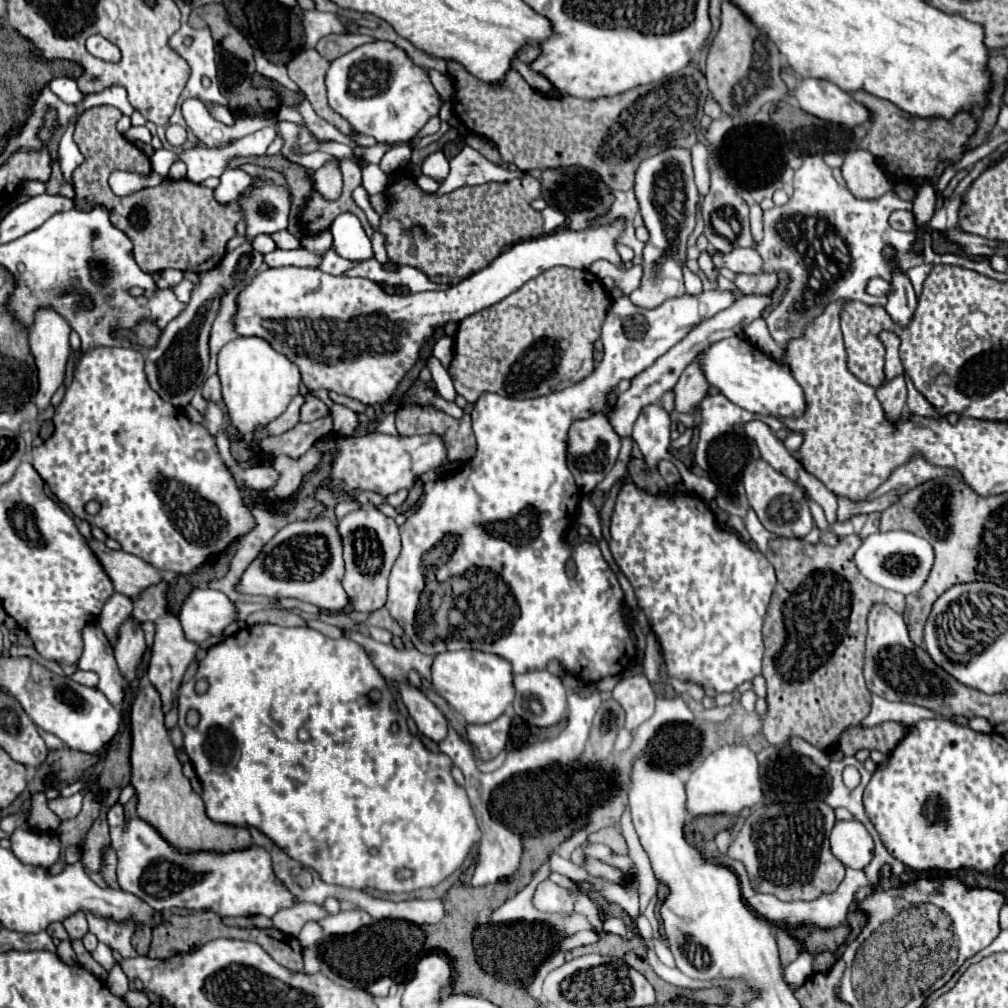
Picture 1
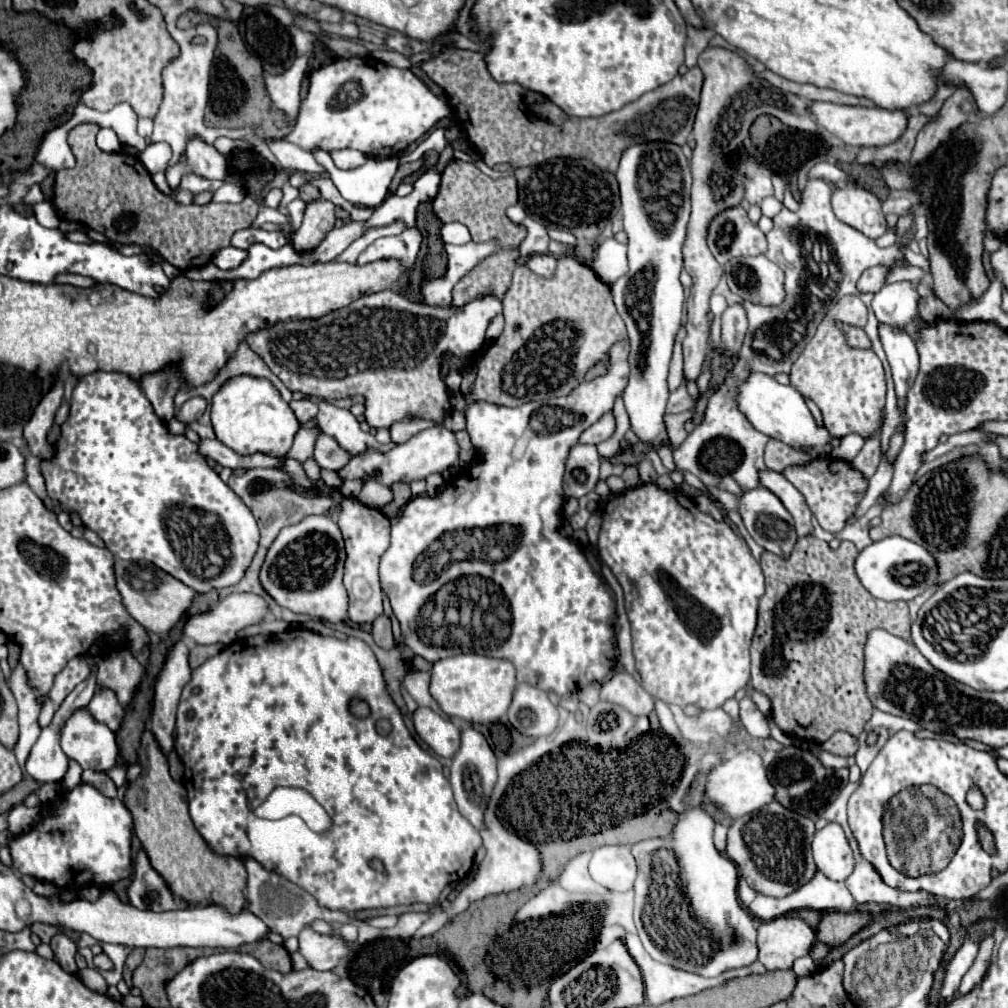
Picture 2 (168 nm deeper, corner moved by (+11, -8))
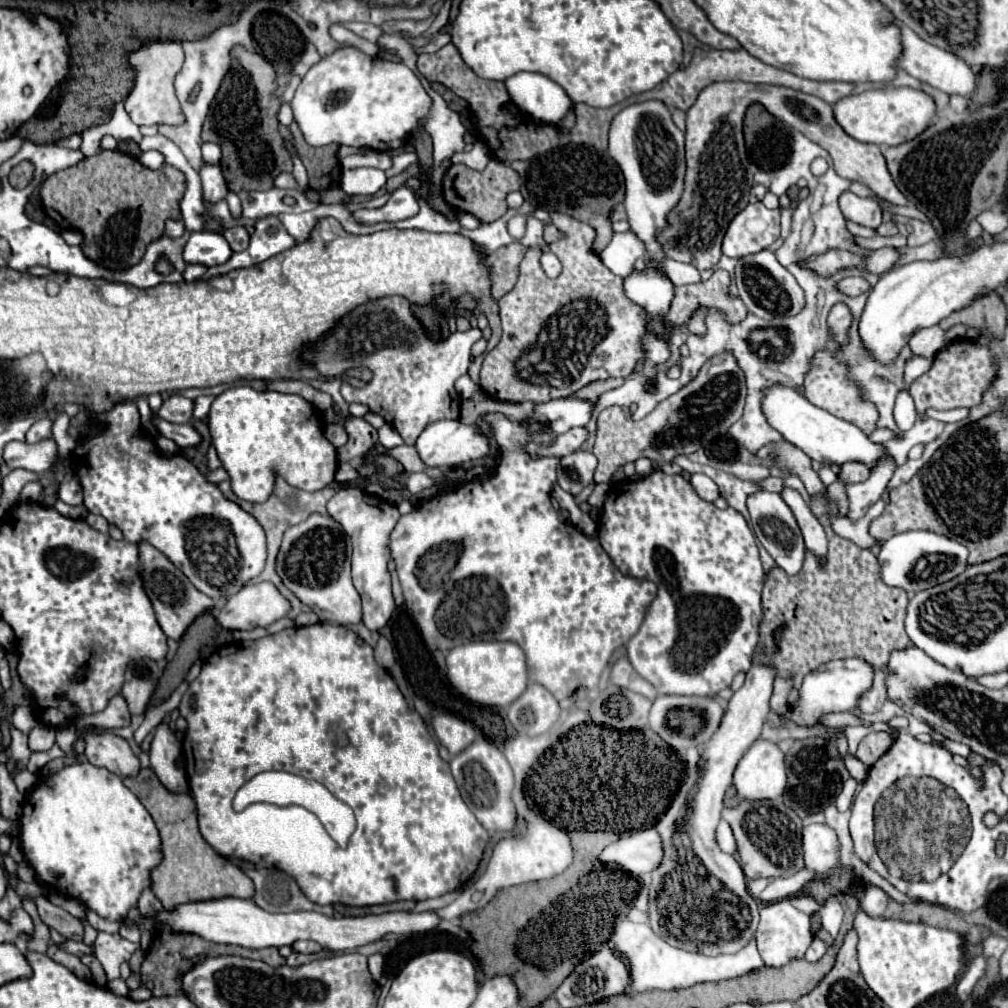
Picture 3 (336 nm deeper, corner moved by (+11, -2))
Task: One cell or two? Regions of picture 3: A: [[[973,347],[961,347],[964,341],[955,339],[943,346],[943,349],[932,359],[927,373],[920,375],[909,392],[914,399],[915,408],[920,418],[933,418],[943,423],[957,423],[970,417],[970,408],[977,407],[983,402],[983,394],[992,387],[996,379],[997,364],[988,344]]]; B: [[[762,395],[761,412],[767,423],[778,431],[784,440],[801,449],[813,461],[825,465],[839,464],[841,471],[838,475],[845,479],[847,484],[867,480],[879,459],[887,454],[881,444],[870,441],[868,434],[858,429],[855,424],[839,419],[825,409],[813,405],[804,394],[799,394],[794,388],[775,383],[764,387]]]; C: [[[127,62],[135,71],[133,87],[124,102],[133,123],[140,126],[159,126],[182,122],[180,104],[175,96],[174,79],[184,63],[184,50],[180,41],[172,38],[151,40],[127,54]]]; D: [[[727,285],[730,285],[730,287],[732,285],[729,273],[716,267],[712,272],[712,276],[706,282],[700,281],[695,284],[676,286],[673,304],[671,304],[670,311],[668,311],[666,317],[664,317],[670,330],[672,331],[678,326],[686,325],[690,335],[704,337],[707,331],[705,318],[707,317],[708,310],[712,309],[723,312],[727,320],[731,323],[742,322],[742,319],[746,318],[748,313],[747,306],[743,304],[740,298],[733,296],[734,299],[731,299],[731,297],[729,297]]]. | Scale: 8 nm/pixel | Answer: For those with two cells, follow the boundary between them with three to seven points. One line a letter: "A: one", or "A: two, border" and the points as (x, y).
A: two, border (968, 409), (966, 407), (946, 410), (931, 408), (926, 413), (928, 417)
B: two, border (839, 465), (847, 461), (859, 461), (866, 463), (872, 468)
C: one
D: two, border (708, 309), (703, 305), (695, 308), (686, 320), (686, 324)

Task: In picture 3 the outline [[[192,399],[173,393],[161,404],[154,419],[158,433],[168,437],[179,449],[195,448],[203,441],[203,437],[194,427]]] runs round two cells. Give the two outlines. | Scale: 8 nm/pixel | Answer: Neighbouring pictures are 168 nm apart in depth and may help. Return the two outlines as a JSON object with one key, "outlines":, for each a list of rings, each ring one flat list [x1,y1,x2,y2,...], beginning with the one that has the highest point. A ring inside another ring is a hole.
{"outlines":[[[173,393,161,404,156,417,176,424,192,424,194,422,193,410,195,403,192,399,178,393]],[[155,417,154,425,160,435,164,435,164,437,168,437,174,441,179,449,195,448,203,441,203,437,195,429,193,423,176,424]]]}

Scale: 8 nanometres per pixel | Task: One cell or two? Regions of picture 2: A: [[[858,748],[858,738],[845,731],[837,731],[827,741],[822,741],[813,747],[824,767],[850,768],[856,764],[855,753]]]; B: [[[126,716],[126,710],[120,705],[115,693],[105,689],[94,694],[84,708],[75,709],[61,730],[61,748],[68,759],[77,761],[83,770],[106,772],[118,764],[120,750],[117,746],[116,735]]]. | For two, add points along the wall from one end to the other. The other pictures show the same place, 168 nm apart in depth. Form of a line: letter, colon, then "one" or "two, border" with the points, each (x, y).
A: two, border (815, 746), (833, 754), (853, 756)
B: two, border (84, 708), (93, 719), (103, 723), (114, 732)

